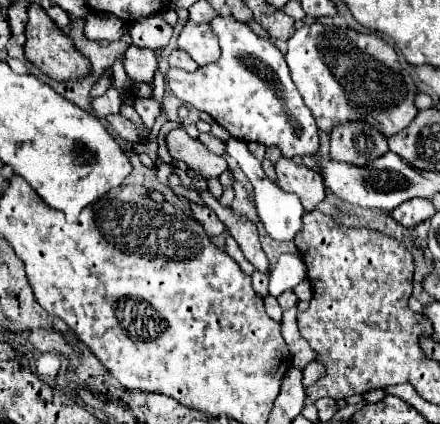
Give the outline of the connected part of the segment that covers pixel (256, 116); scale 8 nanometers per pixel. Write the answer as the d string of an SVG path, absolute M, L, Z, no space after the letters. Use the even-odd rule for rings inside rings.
M214 17L210 21L210 27L222 47L220 59L204 67L198 67L194 73L182 69L168 69L166 79L172 93L182 103L208 113L218 125L222 125L236 139L258 141L264 145L278 145L282 149L282 155L288 159L292 159L294 155L314 155L318 149L318 127L310 109L304 105L302 95L298 93L298 89L290 79L290 69L280 49L272 41L260 39L248 25L238 23L232 17Z

